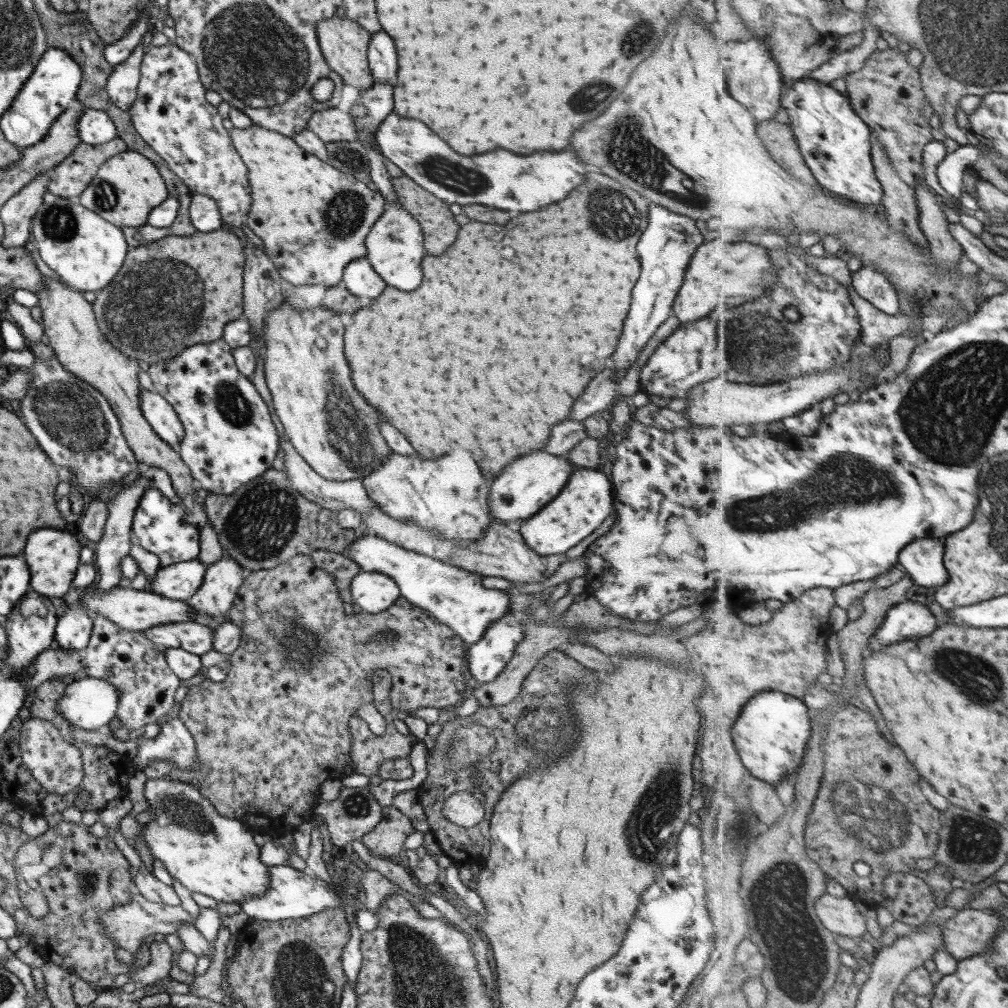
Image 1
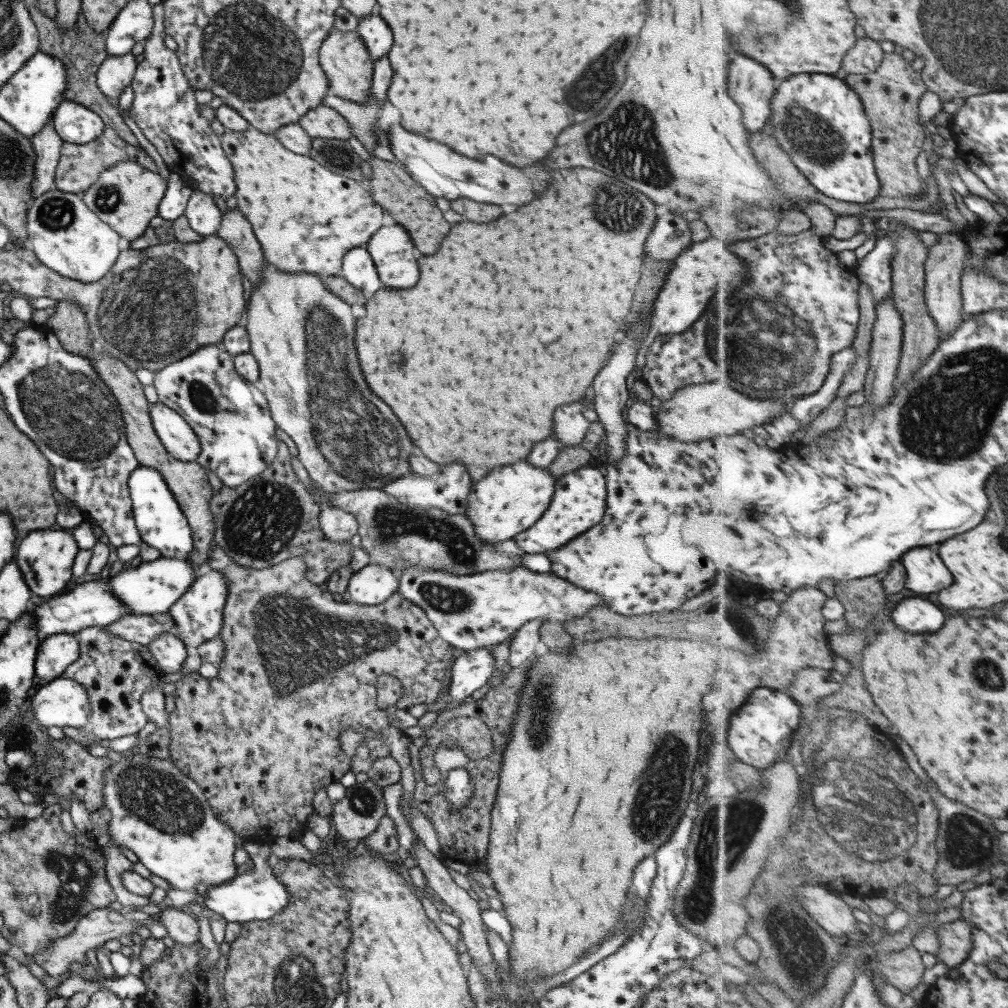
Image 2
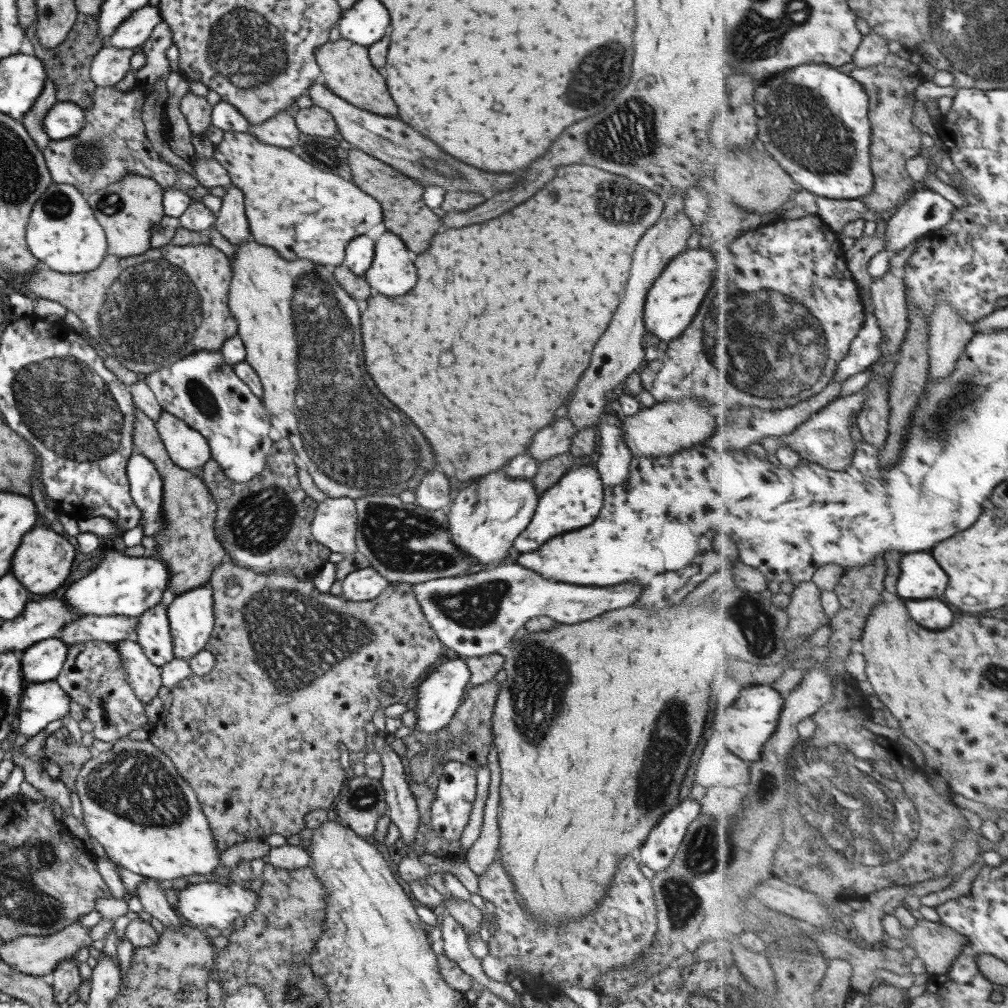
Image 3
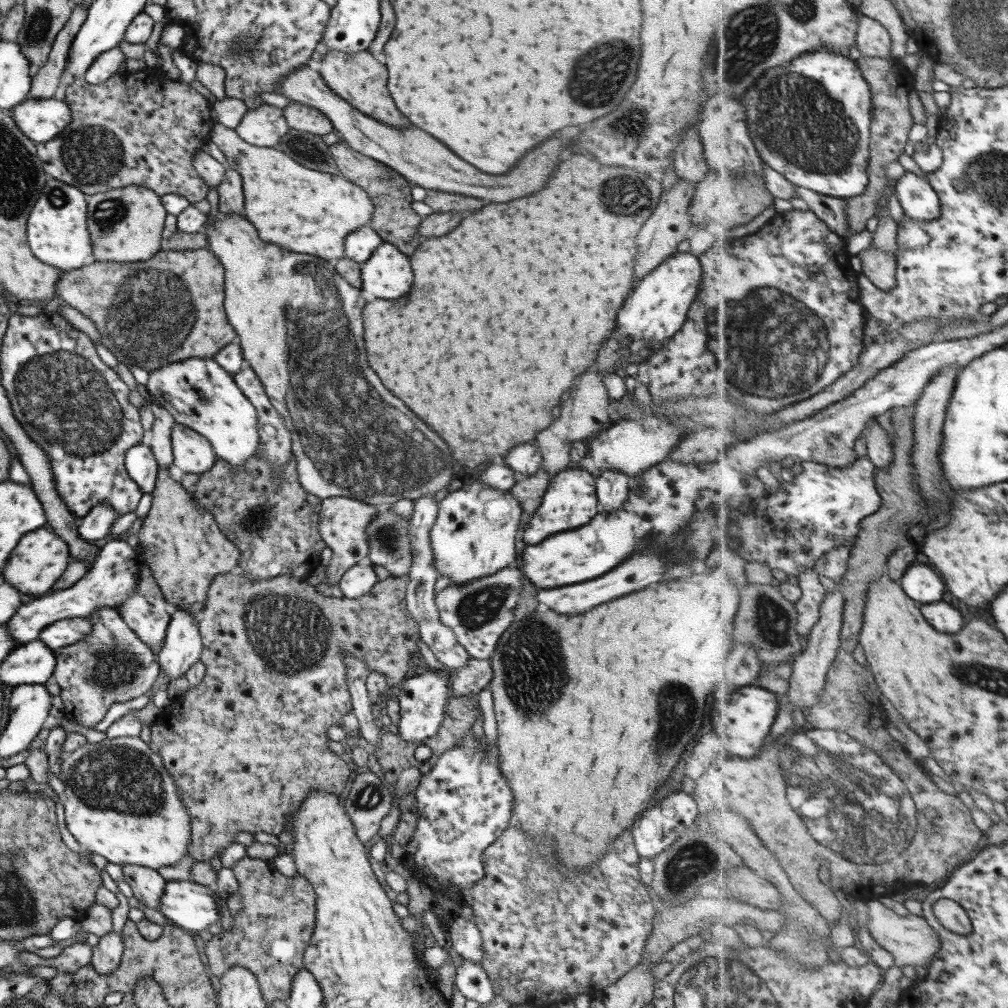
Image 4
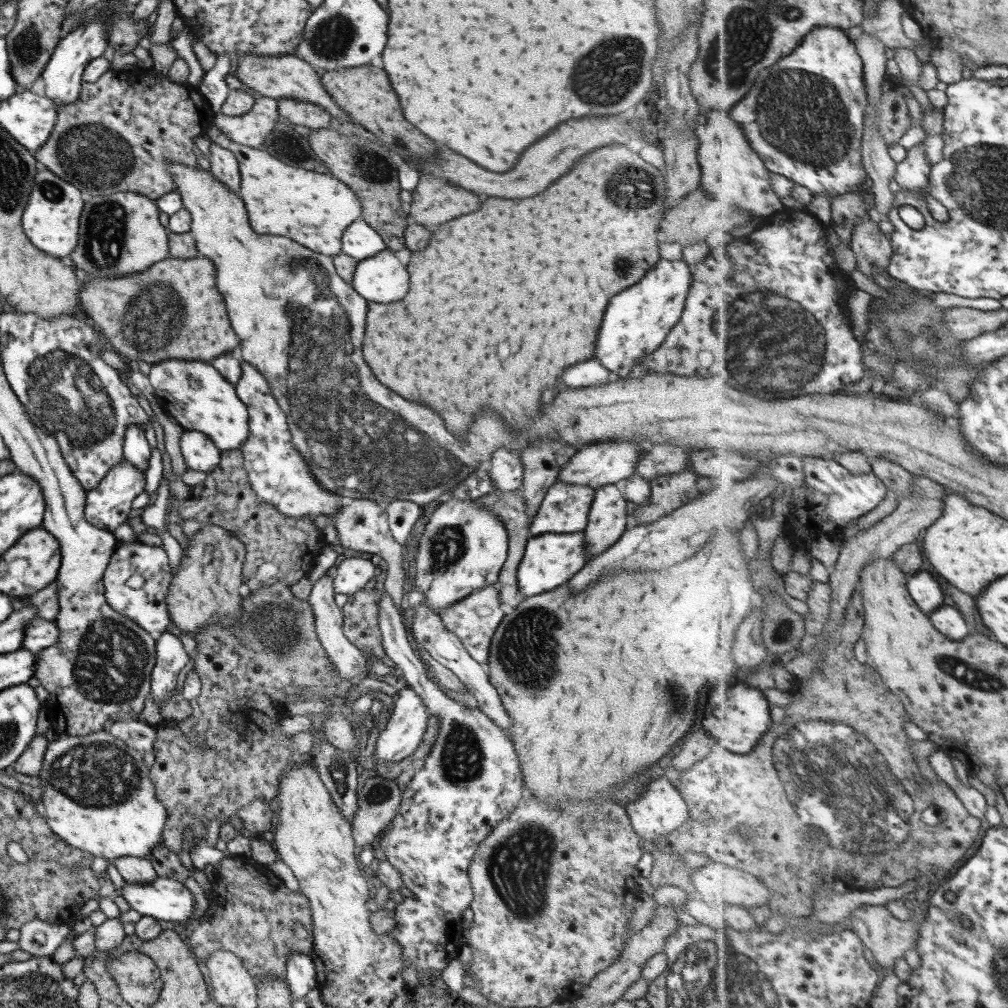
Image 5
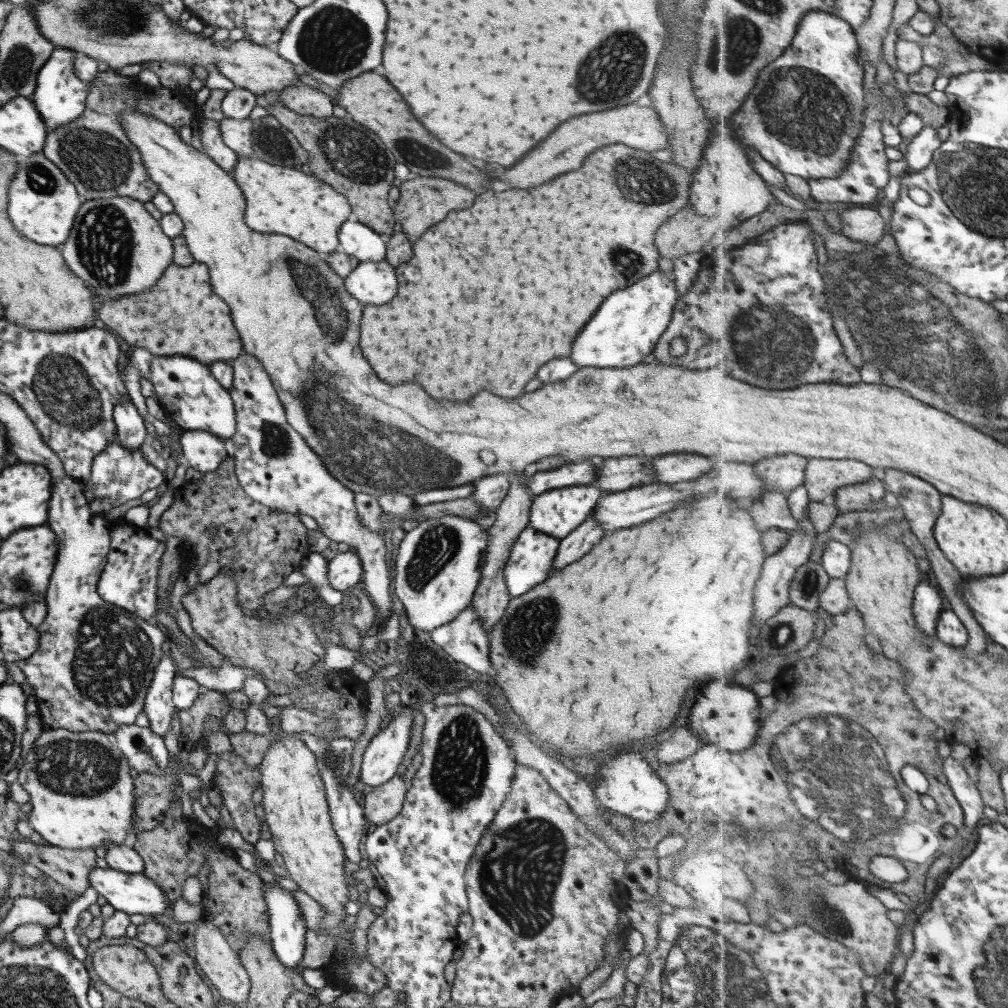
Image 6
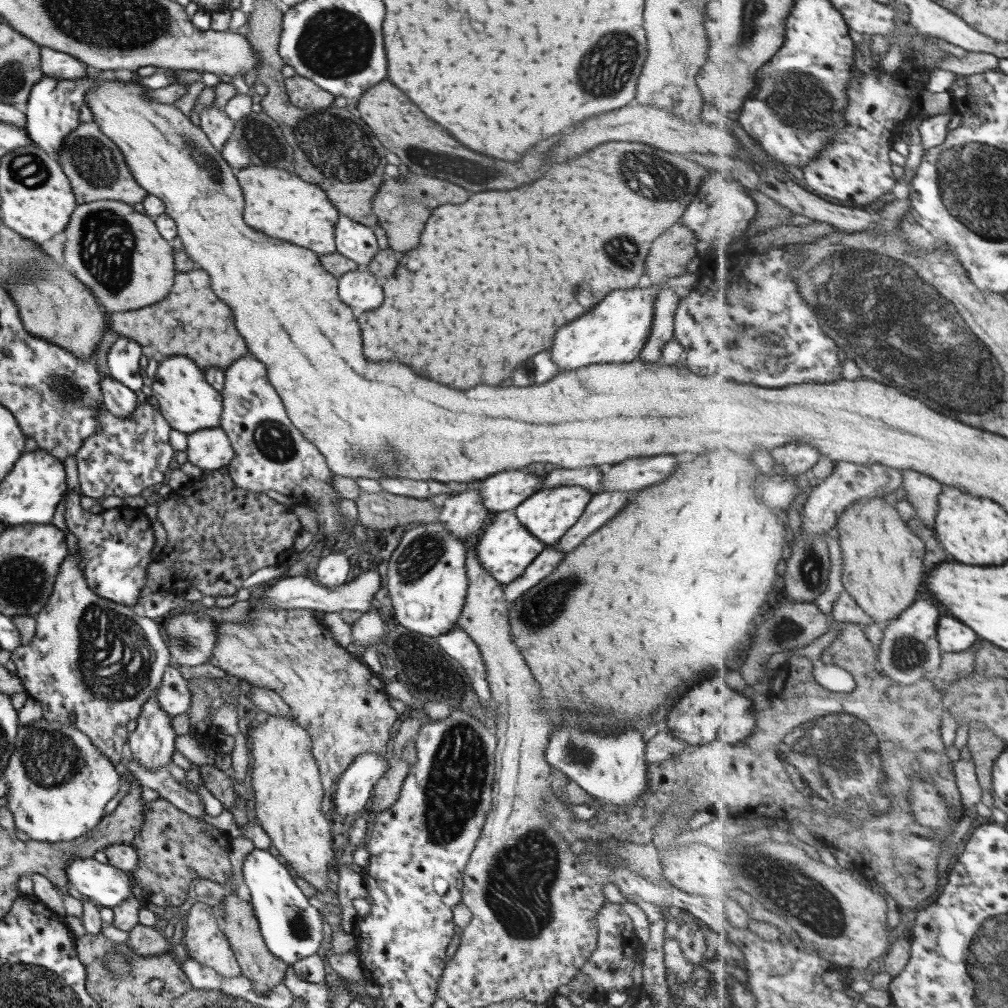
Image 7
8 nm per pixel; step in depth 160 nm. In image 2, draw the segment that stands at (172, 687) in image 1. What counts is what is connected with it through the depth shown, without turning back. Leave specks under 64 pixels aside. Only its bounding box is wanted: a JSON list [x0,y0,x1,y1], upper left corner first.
[64,627,166,740]

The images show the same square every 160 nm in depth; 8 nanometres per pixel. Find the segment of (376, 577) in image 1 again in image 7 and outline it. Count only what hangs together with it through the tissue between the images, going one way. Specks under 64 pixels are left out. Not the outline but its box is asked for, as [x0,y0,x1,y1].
[312,554,351,587]

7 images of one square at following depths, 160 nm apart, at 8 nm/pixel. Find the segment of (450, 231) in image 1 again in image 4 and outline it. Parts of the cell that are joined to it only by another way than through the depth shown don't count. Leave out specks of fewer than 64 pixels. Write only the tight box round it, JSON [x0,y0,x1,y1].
[329,141,422,256]

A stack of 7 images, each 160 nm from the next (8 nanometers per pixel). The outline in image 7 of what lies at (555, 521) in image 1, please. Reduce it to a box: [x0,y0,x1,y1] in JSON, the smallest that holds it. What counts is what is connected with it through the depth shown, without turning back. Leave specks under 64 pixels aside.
[514,486,594,545]

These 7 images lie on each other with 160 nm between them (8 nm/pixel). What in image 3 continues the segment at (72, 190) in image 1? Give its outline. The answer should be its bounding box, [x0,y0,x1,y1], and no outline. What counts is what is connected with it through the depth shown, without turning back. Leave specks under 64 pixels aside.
[43,85,209,200]

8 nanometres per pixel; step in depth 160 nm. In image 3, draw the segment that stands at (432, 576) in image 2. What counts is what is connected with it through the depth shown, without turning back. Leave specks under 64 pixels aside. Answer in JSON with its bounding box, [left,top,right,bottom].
[412,563,643,658]

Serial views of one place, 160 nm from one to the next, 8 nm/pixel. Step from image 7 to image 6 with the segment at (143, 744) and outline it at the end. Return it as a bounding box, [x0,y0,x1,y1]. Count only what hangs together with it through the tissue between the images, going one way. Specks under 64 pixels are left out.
[143,655,178,738]

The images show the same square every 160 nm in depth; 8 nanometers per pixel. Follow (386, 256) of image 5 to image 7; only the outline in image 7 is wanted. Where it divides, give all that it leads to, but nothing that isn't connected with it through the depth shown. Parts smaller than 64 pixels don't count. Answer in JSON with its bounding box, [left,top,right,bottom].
[337,266,384,314]

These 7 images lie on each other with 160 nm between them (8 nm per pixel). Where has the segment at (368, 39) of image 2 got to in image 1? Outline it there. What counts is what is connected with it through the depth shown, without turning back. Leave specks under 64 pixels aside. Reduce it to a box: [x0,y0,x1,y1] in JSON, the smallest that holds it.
[367,32,398,83]

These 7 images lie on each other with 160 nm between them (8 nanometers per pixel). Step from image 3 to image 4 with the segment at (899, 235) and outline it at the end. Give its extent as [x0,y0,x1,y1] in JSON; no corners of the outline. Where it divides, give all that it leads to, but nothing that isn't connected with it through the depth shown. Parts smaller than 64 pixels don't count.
[897,171,943,222]

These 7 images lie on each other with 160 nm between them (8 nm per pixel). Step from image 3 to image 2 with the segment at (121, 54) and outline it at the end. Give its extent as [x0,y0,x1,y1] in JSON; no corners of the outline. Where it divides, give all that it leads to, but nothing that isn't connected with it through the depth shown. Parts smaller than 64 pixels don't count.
[97,52,137,100]

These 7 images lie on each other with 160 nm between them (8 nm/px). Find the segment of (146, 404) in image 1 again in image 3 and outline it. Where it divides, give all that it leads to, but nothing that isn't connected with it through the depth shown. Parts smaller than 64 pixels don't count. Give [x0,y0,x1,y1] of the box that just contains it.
[155,410,211,470]

